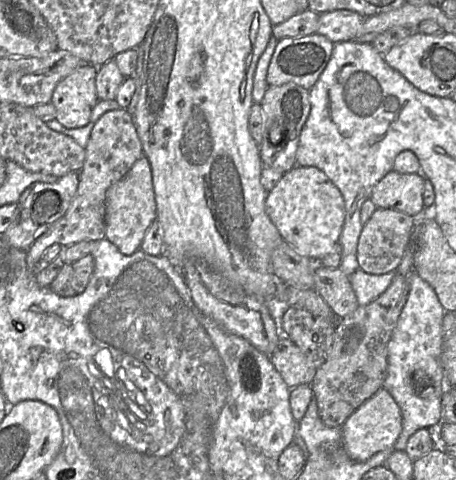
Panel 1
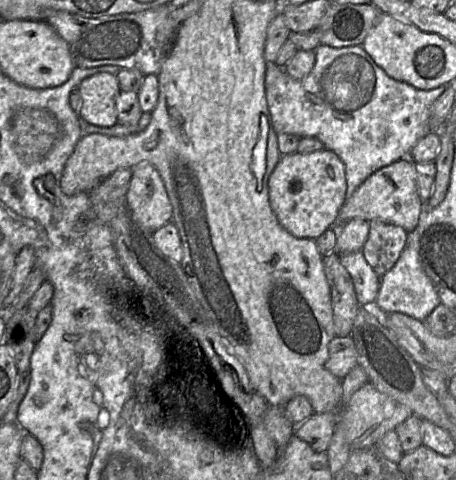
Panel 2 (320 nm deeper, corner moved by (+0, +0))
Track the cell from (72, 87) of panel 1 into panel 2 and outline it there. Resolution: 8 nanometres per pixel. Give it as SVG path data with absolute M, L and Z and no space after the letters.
M100 72L85 78L77 88L82 105L79 116L93 125L110 127L118 123L116 108L121 92L116 75Z

